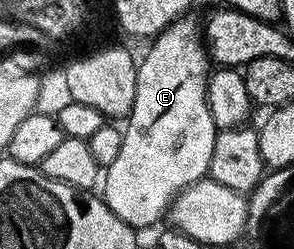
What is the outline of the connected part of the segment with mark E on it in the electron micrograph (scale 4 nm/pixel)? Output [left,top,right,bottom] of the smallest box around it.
[101,17,217,229]

